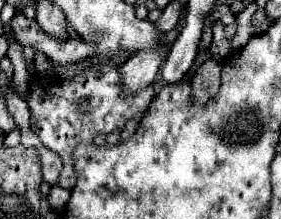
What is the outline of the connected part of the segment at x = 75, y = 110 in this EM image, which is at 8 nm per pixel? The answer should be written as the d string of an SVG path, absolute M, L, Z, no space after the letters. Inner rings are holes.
M103 65L103 67L83 67L81 73L71 79L49 79L49 77L31 77L27 81L27 93L23 99L31 111L31 127L45 147L55 151L63 161L63 171L57 179L57 185L63 189L73 189L77 175L73 169L73 149L77 143L93 141L95 135L111 133L123 129L129 119L141 117L153 99L153 87L129 95L121 87L121 67Z

